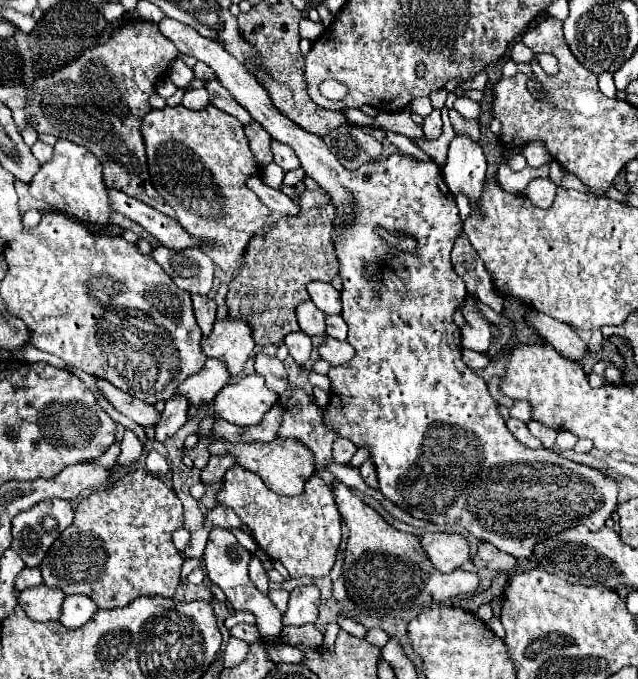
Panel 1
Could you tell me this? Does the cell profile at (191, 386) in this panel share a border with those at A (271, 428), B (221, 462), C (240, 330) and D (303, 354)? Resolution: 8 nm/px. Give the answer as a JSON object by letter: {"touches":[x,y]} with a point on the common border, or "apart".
{"A":"apart","B":"apart","C":{"touches":[223,363]},"D":"apart"}

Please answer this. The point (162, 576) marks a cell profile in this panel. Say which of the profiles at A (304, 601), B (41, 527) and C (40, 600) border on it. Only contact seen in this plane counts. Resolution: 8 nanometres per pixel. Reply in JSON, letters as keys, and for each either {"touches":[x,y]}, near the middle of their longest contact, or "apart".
{"A":"apart","B":{"touches":[58,537]},"C":{"touches":[56,587]}}

